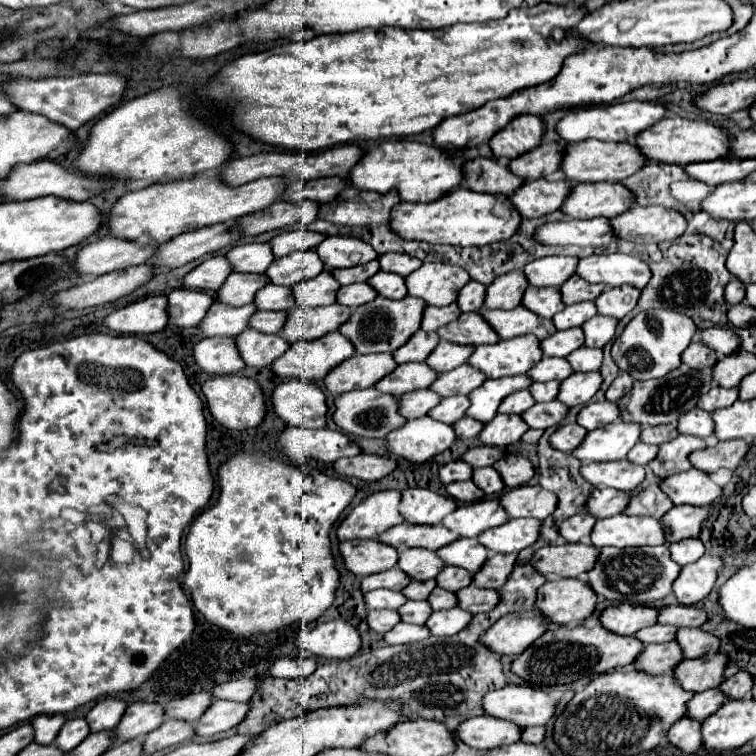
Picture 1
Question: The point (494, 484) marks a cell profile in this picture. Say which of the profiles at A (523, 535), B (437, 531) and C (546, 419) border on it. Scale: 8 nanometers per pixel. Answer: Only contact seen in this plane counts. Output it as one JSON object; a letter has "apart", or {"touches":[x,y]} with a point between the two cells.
{"A":"apart","B":"apart","C":"apart"}

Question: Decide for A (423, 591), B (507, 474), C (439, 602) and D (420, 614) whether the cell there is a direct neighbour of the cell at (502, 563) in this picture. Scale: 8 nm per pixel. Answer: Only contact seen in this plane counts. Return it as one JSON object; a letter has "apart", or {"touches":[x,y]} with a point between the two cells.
{"A":"apart","B":"apart","C":"apart","D":"apart"}

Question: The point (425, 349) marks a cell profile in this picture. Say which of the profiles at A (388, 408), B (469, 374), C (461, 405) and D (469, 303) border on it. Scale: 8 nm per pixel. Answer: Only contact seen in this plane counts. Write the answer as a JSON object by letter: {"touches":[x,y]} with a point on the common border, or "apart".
{"A":"apart","B":"apart","C":"apart","D":"apart"}

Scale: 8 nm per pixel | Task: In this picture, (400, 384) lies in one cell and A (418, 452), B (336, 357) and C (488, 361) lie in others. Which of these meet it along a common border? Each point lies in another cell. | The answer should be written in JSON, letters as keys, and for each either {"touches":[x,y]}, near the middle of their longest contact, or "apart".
{"A":"apart","B":"apart","C":"apart"}

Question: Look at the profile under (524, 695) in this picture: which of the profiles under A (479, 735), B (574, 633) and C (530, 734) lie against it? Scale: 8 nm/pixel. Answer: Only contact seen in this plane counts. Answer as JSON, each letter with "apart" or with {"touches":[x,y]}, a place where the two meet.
{"A":{"touches":[504,718]},"B":{"touches":[537,687]},"C":{"touches":[533,725]}}

